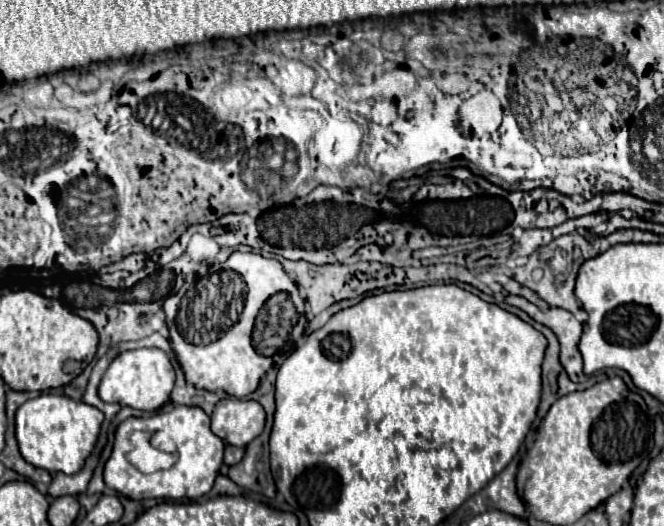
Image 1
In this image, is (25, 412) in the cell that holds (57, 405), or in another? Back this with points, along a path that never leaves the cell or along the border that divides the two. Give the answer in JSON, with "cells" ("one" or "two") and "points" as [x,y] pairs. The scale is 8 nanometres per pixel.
{"cells":"one","points":[[47,401]]}

